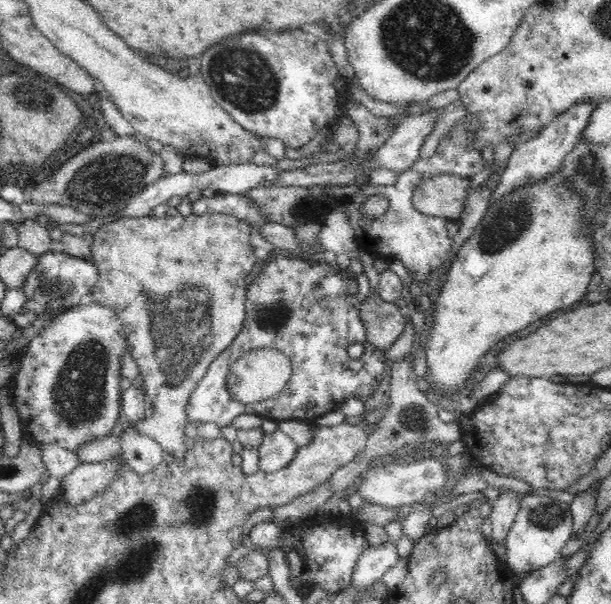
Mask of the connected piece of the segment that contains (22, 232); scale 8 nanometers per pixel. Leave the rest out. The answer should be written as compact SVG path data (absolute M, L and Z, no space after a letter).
M28 219L18 227L17 245L30 251L35 257L53 252L58 247L46 228L46 222L34 219Z

